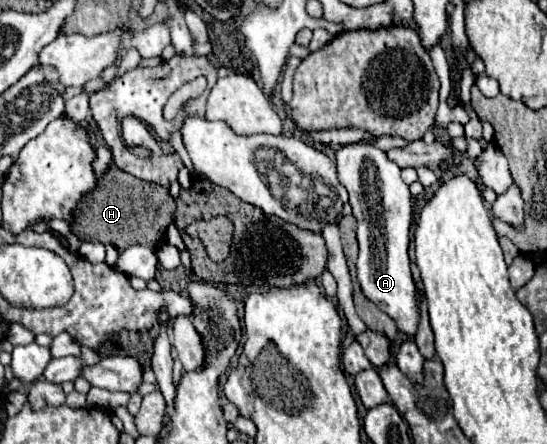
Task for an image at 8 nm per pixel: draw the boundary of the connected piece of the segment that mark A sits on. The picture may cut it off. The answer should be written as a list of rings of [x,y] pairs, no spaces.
[[[344,145],[340,151],[336,151],[338,159],[338,179],[346,187],[350,195],[352,215],[356,217],[356,239],[360,245],[360,255],[356,261],[356,273],[358,283],[362,287],[362,293],[384,313],[388,313],[396,325],[398,331],[404,335],[414,335],[418,329],[418,301],[416,301],[416,289],[410,273],[410,257],[408,257],[408,243],[410,243],[410,225],[412,225],[412,195],[408,185],[400,179],[400,167],[386,159],[386,153],[372,147],[372,145]]]

